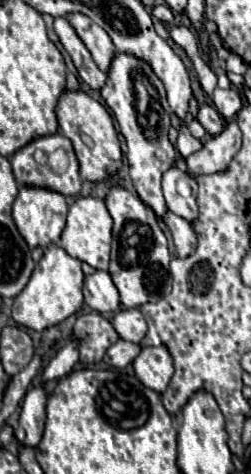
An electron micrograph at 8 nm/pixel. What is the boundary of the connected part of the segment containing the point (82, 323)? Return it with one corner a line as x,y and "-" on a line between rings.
99,313
79,315
73,325
73,337
79,341
79,363
83,365
99,363
107,347
119,339
113,325

